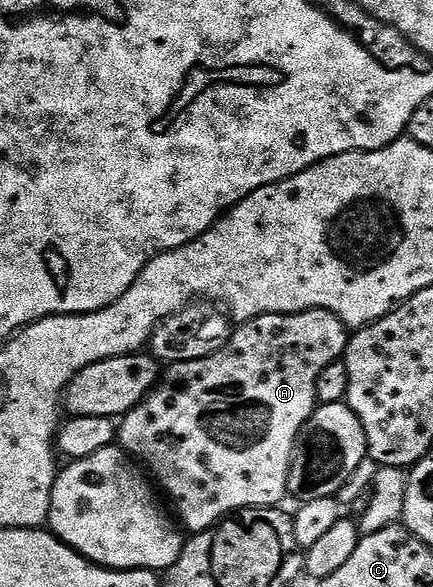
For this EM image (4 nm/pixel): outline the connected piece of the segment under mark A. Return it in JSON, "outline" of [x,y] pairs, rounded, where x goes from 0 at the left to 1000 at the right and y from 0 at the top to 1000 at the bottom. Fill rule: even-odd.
{"outline":[[[697,528],[684,535],[614,535],[545,554],[536,560],[533,578],[508,598],[476,605],[471,612],[406,617],[383,625],[367,656],[339,673],[335,683],[284,707],[273,721],[273,758],[291,767],[314,789],[328,790],[335,801],[335,792],[339,792],[337,806],[351,816],[358,813],[367,819],[370,831],[395,847],[395,855],[404,860],[406,872],[413,874],[411,888],[434,905],[480,903],[513,882],[522,882],[527,876],[547,869],[587,869],[594,862],[642,864],[651,857],[644,853],[665,847],[663,819],[672,802],[672,779],[681,768],[681,751],[691,748],[695,729],[714,716],[714,709],[727,700],[732,690],[727,681],[732,641],[741,641],[741,634],[760,627],[760,620],[785,615],[799,605],[804,574],[806,557],[758,528]]]}

